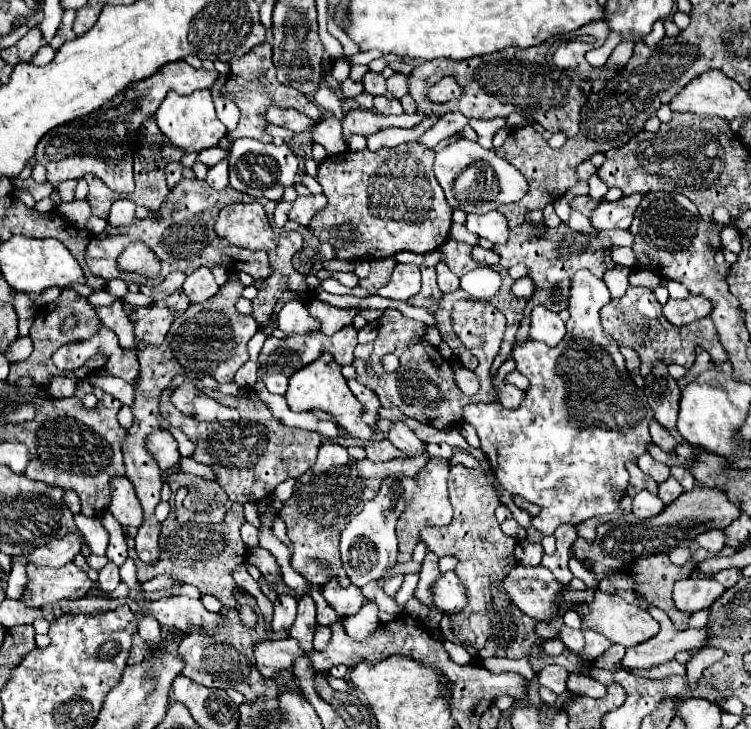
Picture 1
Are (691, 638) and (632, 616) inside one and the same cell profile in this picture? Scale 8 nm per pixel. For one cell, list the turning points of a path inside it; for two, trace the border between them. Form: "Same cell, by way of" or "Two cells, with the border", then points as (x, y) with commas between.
Two cells, with the border (627, 648), (645, 643), (660, 632), (658, 620), (654, 619), (647, 610)

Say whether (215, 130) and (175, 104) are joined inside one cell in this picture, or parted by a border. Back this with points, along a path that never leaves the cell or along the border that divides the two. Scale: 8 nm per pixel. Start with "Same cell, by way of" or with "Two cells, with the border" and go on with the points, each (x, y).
Same cell, by way of (185, 121)

